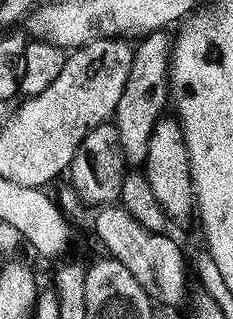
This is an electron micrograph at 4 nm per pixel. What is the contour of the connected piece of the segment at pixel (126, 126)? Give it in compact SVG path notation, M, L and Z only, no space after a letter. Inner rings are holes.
M158 29L147 34L134 46L133 63L129 67L129 79L125 79L125 91L121 91L121 103L117 103L113 124L120 136L121 151L126 164L139 167L147 160L149 139L153 127L169 105L167 72L171 62L173 37L166 29Z

